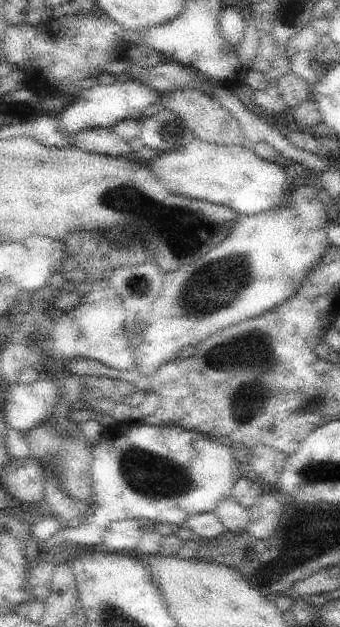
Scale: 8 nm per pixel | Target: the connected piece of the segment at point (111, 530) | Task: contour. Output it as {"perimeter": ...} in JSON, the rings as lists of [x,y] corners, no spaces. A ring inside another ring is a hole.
{"perimeter":[[[123,519],[113,522],[104,534],[102,546],[109,552],[136,553],[145,528],[138,519]]]}

